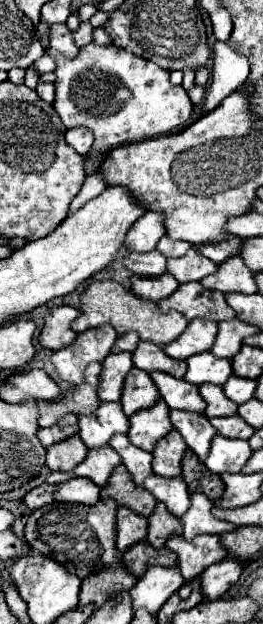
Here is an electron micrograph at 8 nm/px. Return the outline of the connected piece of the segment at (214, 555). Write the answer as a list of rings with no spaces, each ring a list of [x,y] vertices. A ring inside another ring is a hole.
[[[201,535],[193,541],[185,541],[183,537],[169,537],[165,547],[177,553],[179,569],[185,581],[199,577],[209,565],[227,557],[227,549],[221,547],[217,535]]]

